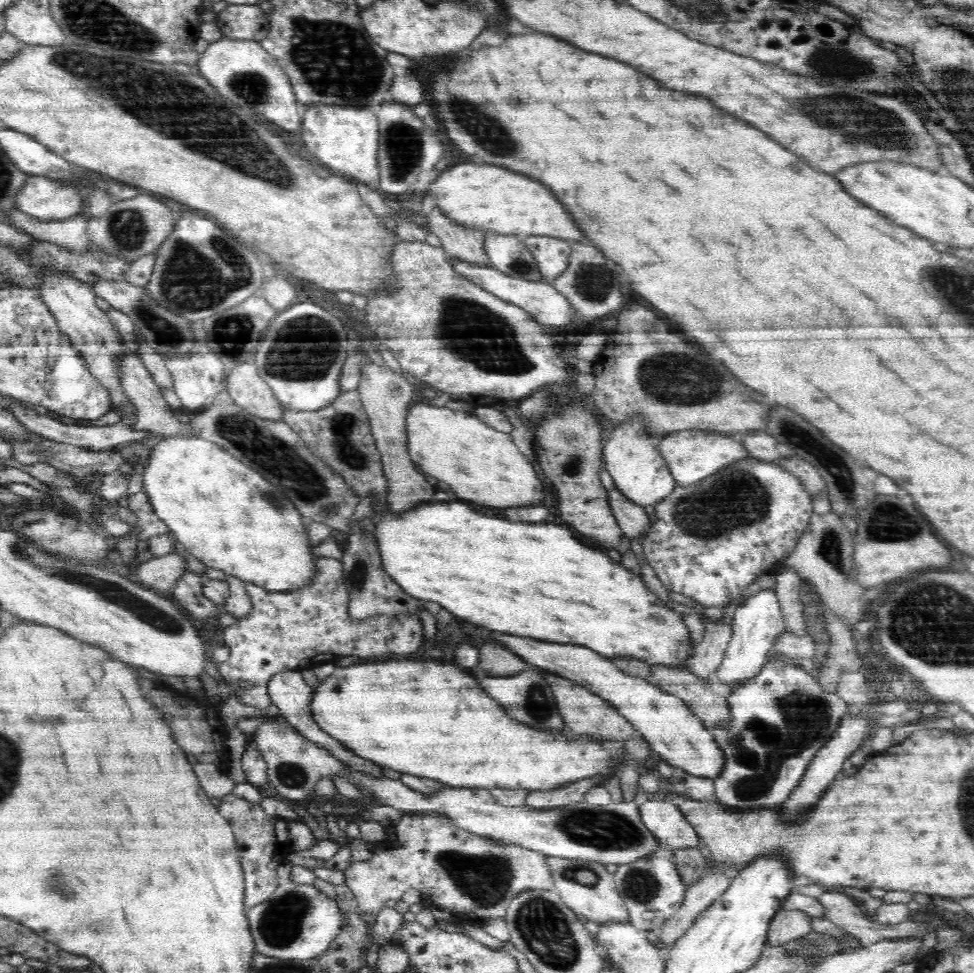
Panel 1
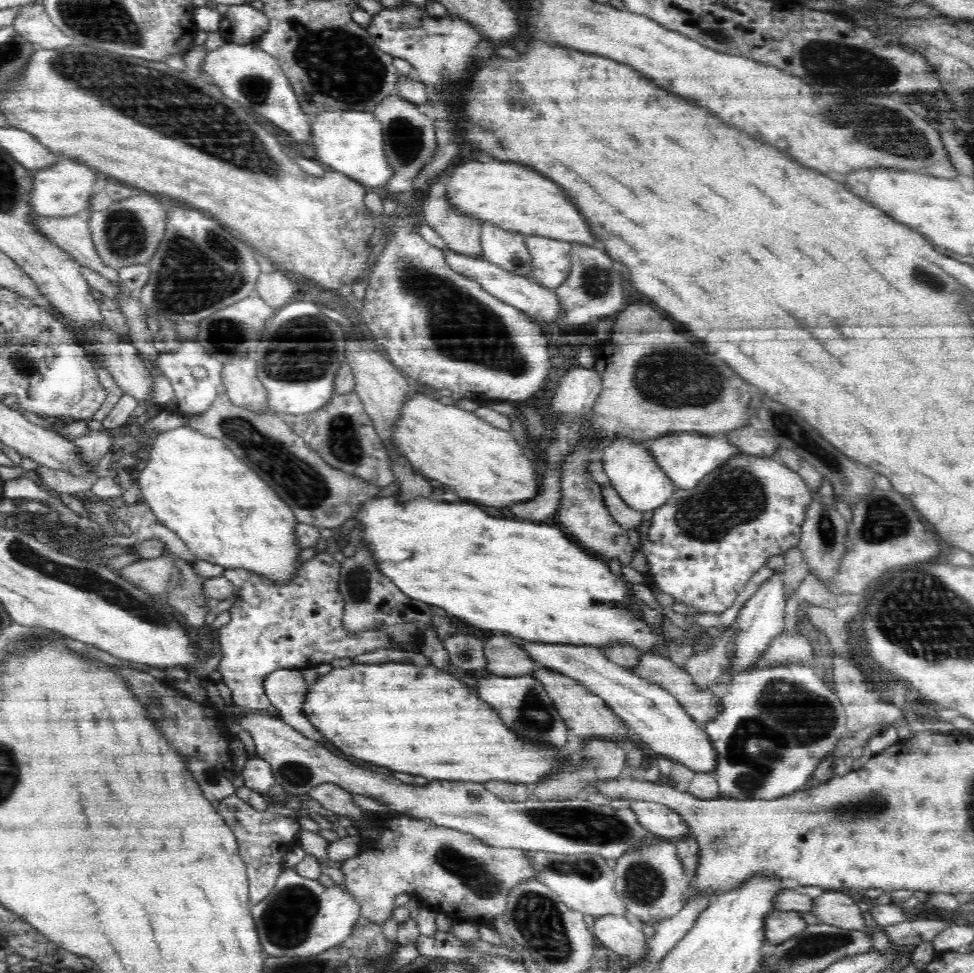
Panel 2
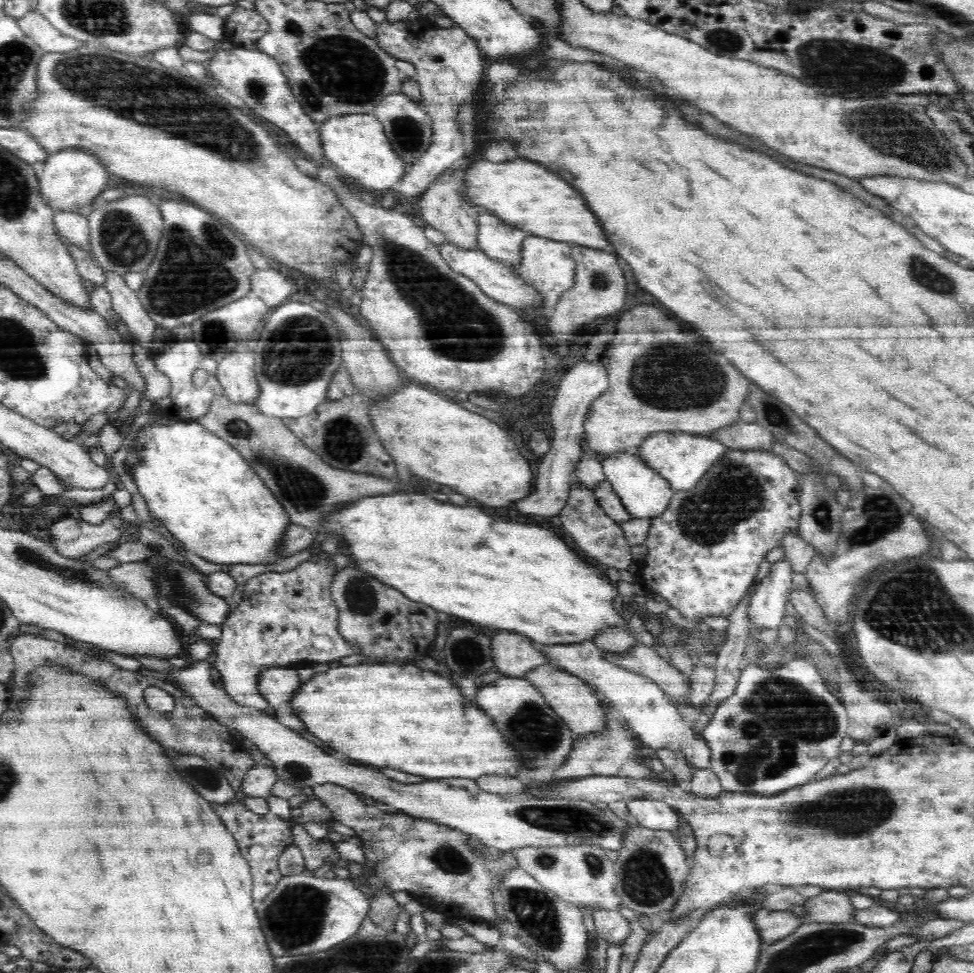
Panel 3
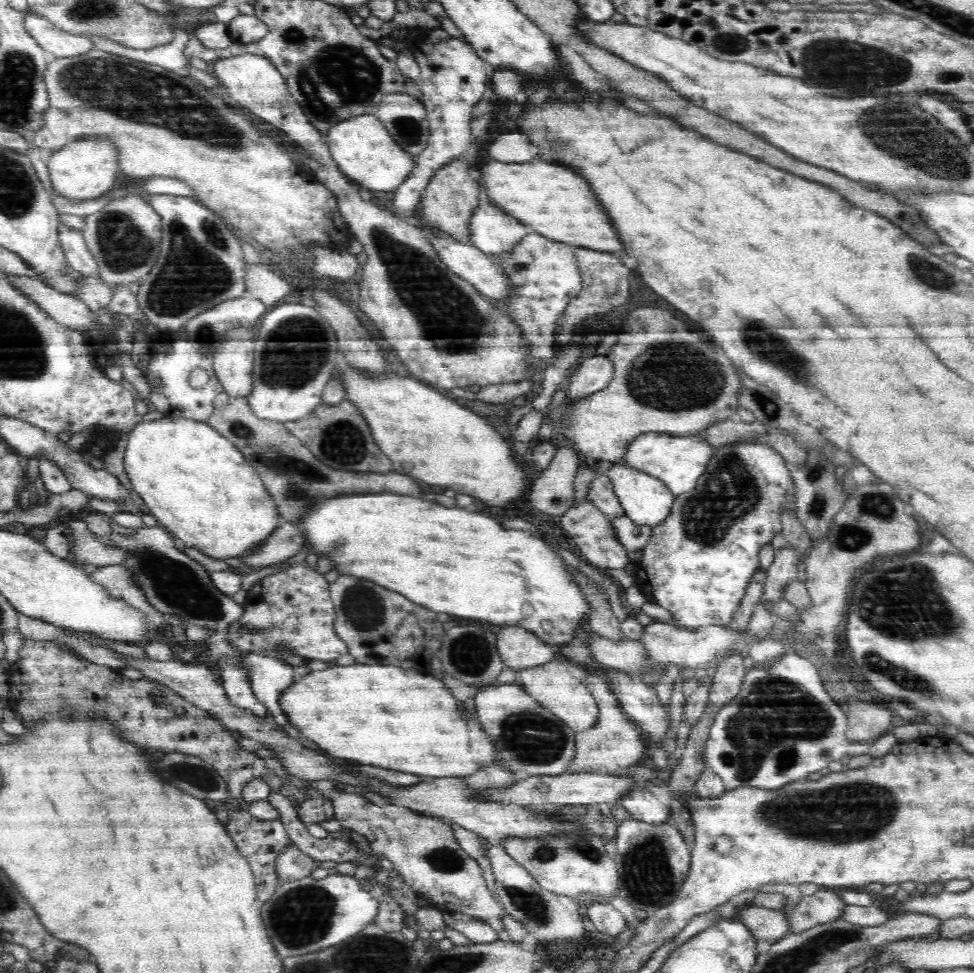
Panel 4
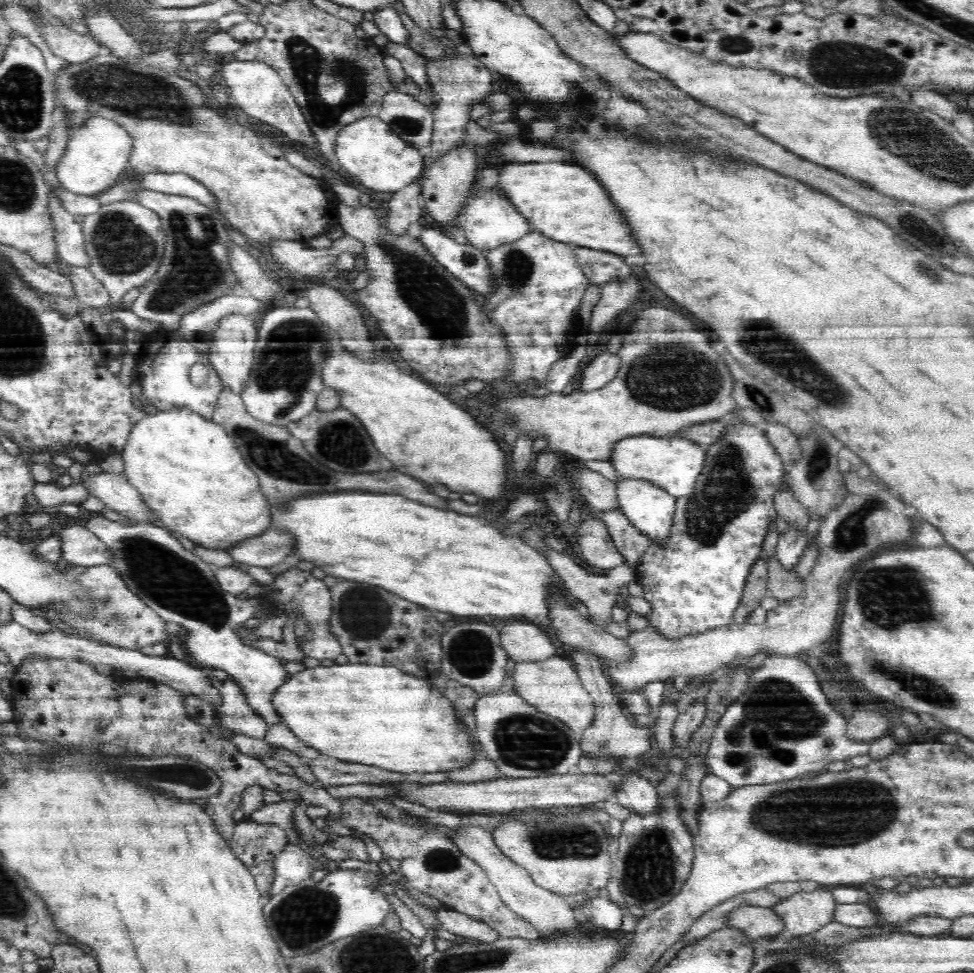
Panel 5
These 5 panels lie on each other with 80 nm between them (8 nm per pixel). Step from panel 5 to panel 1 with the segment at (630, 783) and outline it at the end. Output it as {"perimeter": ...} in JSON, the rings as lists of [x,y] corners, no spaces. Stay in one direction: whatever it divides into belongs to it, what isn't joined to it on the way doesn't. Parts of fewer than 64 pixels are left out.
{"perimeter":[[[656,797],[640,807],[646,828],[669,850],[696,849],[701,838],[679,806]]]}

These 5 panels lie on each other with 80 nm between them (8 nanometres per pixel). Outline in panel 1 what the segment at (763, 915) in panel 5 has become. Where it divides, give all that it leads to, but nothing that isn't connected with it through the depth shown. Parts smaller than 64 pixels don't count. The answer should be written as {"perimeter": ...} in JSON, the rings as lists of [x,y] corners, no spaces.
{"perimeter":[[[782,909],[770,926],[767,942],[770,945],[786,945],[805,938],[812,928],[812,917],[802,910]]]}

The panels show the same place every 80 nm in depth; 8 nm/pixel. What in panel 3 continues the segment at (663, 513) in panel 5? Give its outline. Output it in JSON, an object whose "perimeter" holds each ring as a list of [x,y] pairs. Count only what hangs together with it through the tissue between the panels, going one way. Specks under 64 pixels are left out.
{"perimeter":[[[636,448],[632,451],[615,451],[601,457],[604,473],[607,482],[615,490],[615,493],[621,498],[626,510],[633,514],[635,518],[652,517],[660,514],[670,498],[674,496],[676,490],[672,489],[670,482],[662,477],[656,469],[641,457],[642,448]]]}

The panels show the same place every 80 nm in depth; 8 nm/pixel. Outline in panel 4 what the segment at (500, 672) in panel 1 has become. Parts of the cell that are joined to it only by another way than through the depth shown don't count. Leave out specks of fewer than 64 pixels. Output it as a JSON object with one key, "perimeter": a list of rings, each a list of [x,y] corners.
{"perimeter":[[[502,627],[496,634],[496,648],[502,666],[517,674],[555,660],[553,646],[542,643],[522,628]]]}

